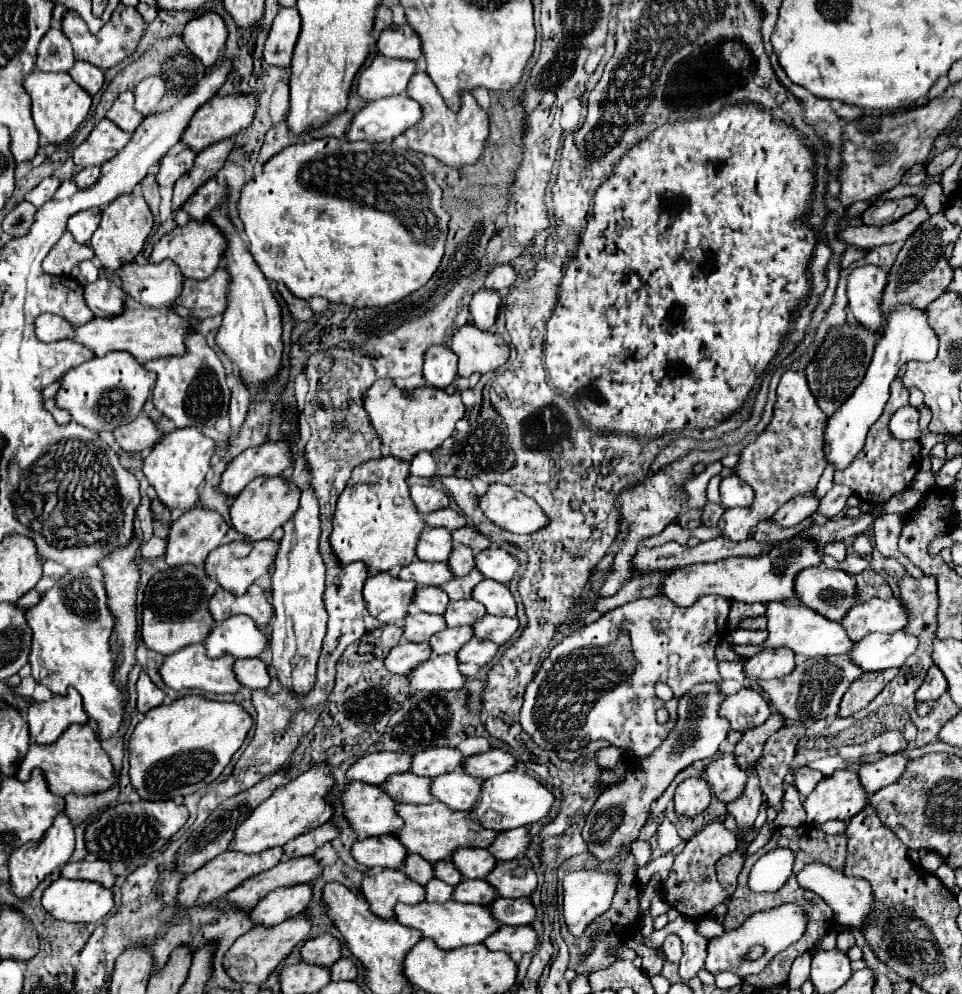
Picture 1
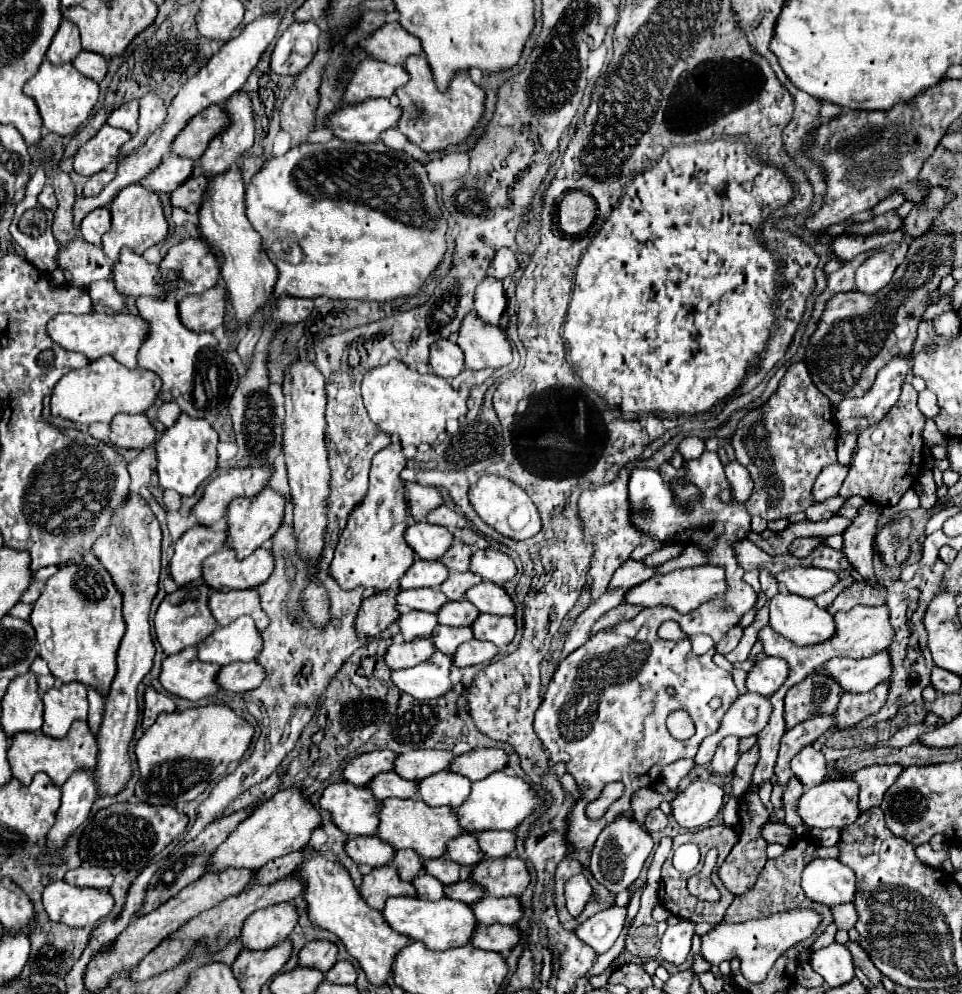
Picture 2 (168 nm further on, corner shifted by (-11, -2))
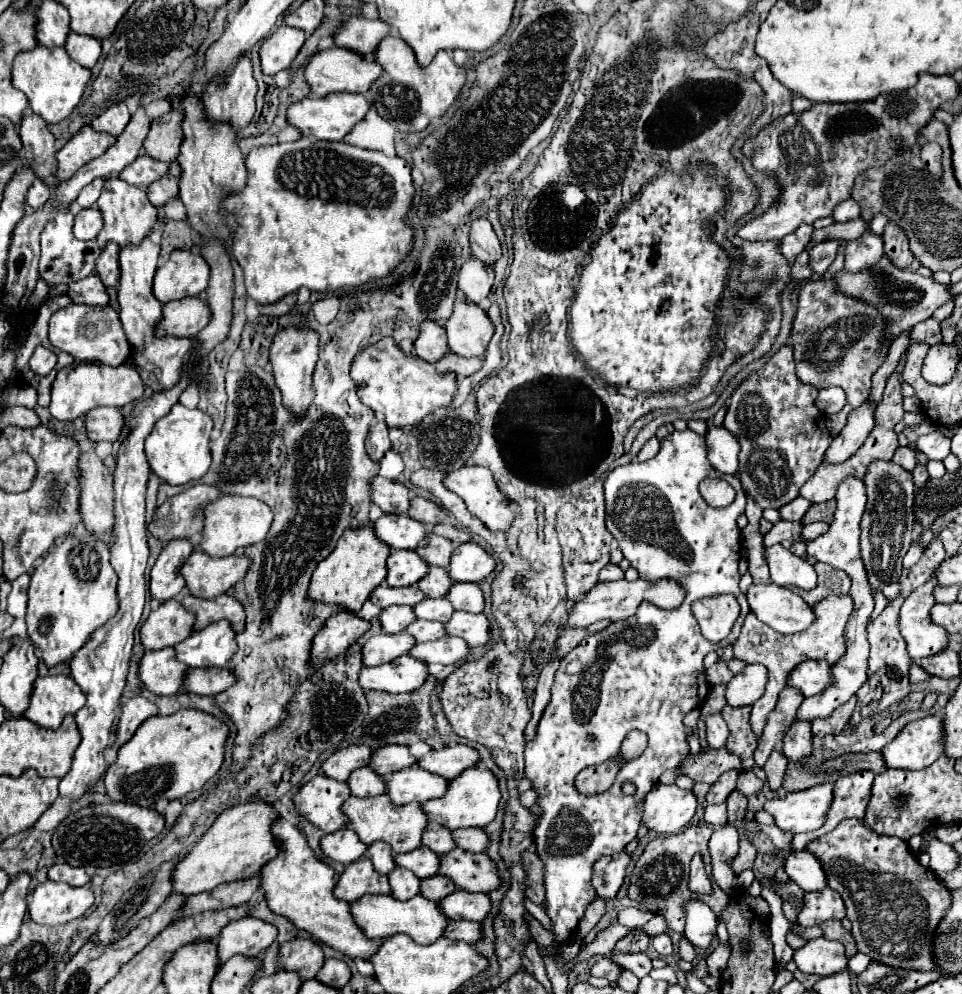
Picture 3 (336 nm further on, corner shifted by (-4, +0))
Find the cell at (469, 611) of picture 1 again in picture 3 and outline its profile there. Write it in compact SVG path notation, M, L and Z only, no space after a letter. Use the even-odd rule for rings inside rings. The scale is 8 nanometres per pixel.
M424 598L412 610L422 620L440 620L440 622L448 622L454 612L452 604L448 604L446 598Z

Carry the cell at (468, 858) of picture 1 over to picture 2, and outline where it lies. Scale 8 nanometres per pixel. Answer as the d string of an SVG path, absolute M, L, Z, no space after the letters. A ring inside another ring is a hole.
M473 834L455 838L455 842L451 842L451 846L447 848L447 856L451 860L459 862L461 866L469 866L469 868L475 868L483 860L483 852L481 852L477 838Z

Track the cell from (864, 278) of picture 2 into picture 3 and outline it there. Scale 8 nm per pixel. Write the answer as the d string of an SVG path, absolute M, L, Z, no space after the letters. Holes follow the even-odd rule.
M866 230L858 240L846 242L846 250L844 250L846 268L852 272L858 272L860 268L868 268L868 264L874 264L884 254L882 246L884 246L882 238L870 230Z

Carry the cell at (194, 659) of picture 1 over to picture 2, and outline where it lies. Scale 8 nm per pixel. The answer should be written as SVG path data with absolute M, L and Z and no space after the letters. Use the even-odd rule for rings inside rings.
M189 646L175 656L163 660L159 682L163 688L179 698L199 700L213 696L221 690L217 676L221 666L207 664L197 658L197 648Z

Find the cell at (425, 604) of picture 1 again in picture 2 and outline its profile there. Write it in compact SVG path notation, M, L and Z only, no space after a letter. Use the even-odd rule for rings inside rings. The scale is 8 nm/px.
M439 588L403 590L399 594L399 606L409 606L413 610L423 610L423 612L439 612L445 602L447 596Z

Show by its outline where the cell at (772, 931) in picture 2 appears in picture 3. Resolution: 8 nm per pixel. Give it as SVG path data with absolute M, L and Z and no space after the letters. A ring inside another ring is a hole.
M690 898L684 902L684 914L686 914L684 936L696 948L708 948L712 938L716 936L716 924L718 924L714 912L708 908L706 902Z

